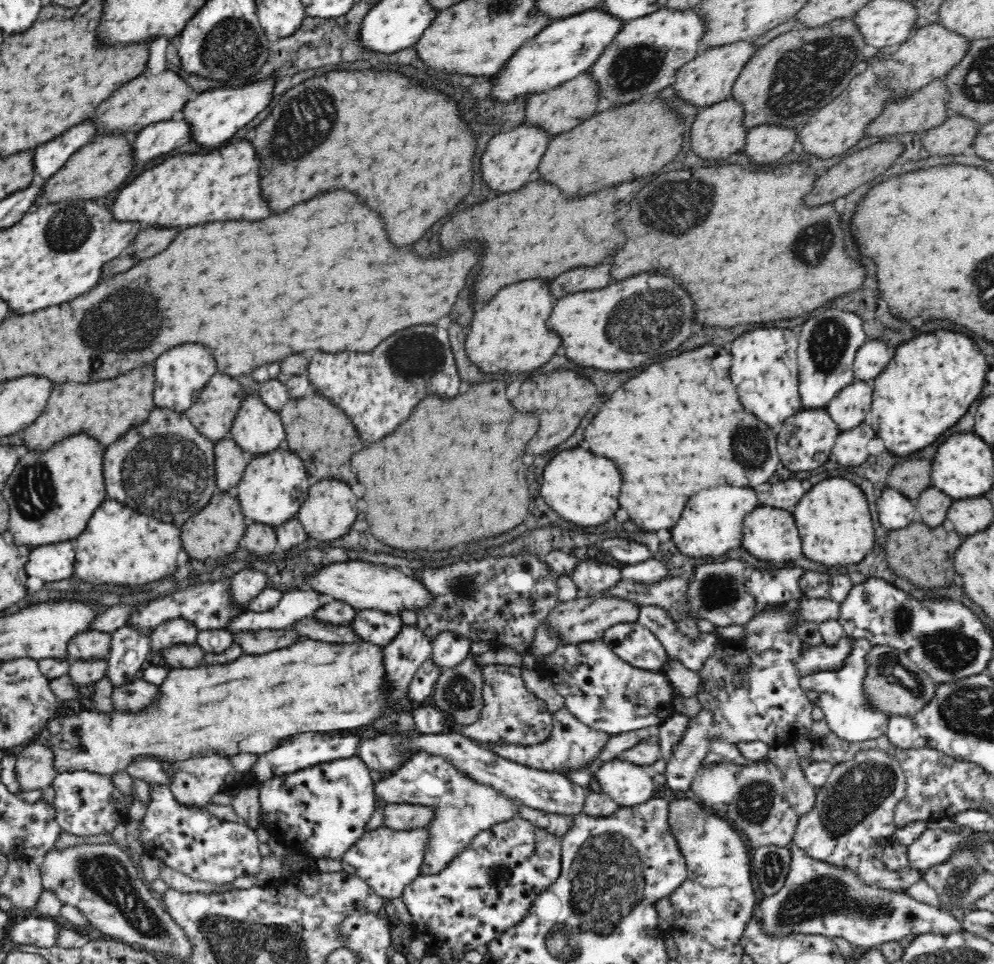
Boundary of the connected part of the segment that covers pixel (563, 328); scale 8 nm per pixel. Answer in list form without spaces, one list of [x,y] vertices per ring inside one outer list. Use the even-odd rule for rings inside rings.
[[[640,272],[602,290],[586,290],[560,298],[548,318],[548,328],[560,334],[566,356],[572,362],[620,372],[638,368],[646,358],[654,358],[686,342],[694,328],[692,314],[694,300],[680,288],[676,278],[652,272],[646,276],[646,272]],[[634,342],[638,348],[634,348]]]

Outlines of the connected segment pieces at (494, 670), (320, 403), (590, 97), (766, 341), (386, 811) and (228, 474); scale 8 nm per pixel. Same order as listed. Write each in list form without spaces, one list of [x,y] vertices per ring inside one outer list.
[[[492,664],[482,666],[483,701],[481,717],[467,725],[463,734],[475,742],[540,744],[552,730],[552,715],[544,700],[533,696],[523,684],[520,667]]]
[[[308,392],[302,398],[289,398],[278,413],[285,428],[285,446],[303,460],[312,481],[331,477],[340,478],[348,484],[356,482],[356,474],[350,468],[350,458],[362,450],[362,440],[358,438],[350,417],[331,398]]]
[[[591,70],[568,80],[562,82],[560,86],[553,90],[546,90],[545,92],[529,94],[526,101],[526,118],[532,126],[540,126],[544,130],[548,130],[550,134],[560,134],[566,130],[572,130],[578,120],[586,120],[592,114],[596,114],[596,104],[598,104],[598,82],[592,75]]]
[[[762,328],[746,332],[732,342],[730,376],[738,388],[740,402],[748,412],[758,416],[770,428],[787,420],[802,408],[798,392],[798,364],[796,364],[796,332],[782,328]]]
[[[386,803],[382,813],[382,827],[394,831],[418,830],[432,821],[432,809],[422,805]]]
[[[227,435],[214,444],[214,474],[219,491],[234,491],[240,482],[249,455]]]

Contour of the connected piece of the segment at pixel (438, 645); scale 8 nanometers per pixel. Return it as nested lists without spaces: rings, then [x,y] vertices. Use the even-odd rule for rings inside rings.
[[[444,630],[430,643],[430,657],[442,669],[458,666],[471,653],[471,641],[451,630]]]

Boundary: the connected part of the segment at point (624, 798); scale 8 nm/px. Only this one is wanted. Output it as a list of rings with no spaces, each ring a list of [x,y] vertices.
[[[621,758],[605,762],[593,776],[600,784],[601,792],[607,794],[620,807],[633,807],[654,796],[655,783],[652,781],[652,777],[644,772],[641,766],[636,766]]]

